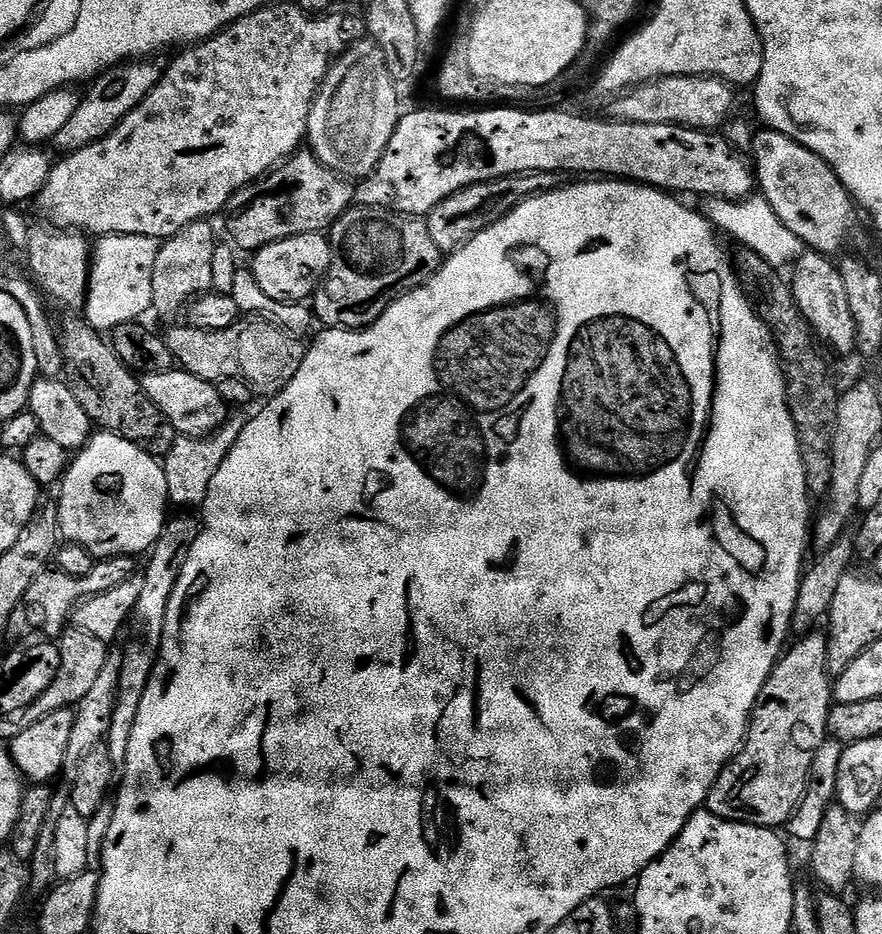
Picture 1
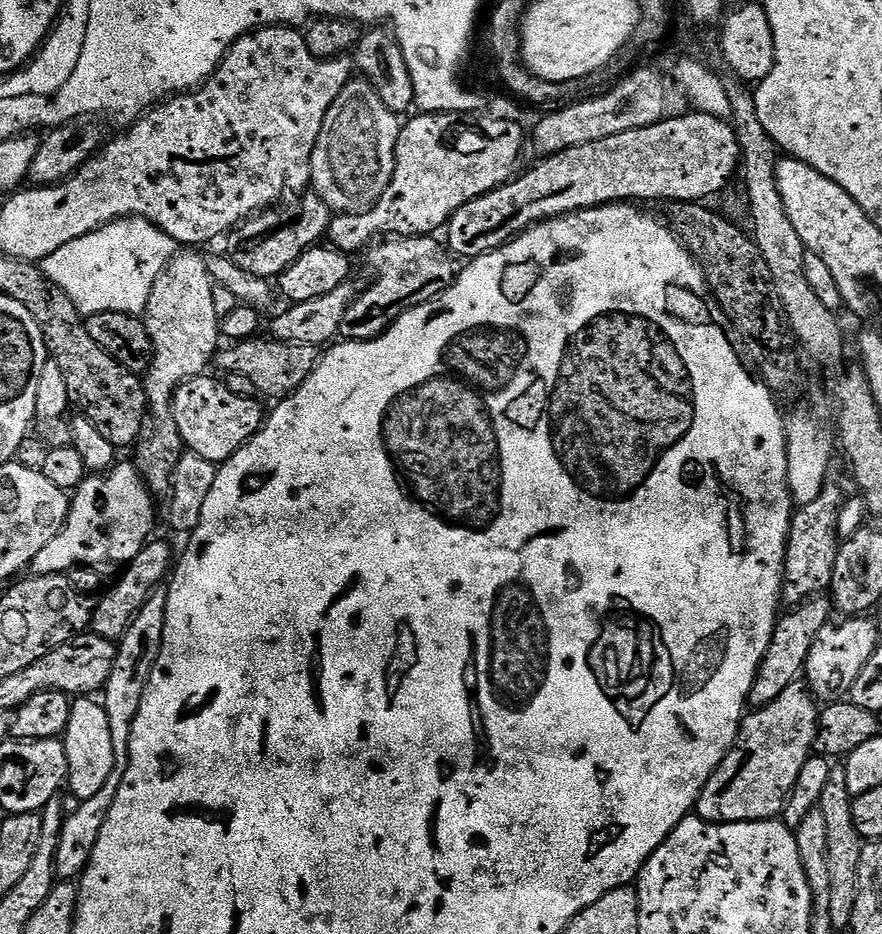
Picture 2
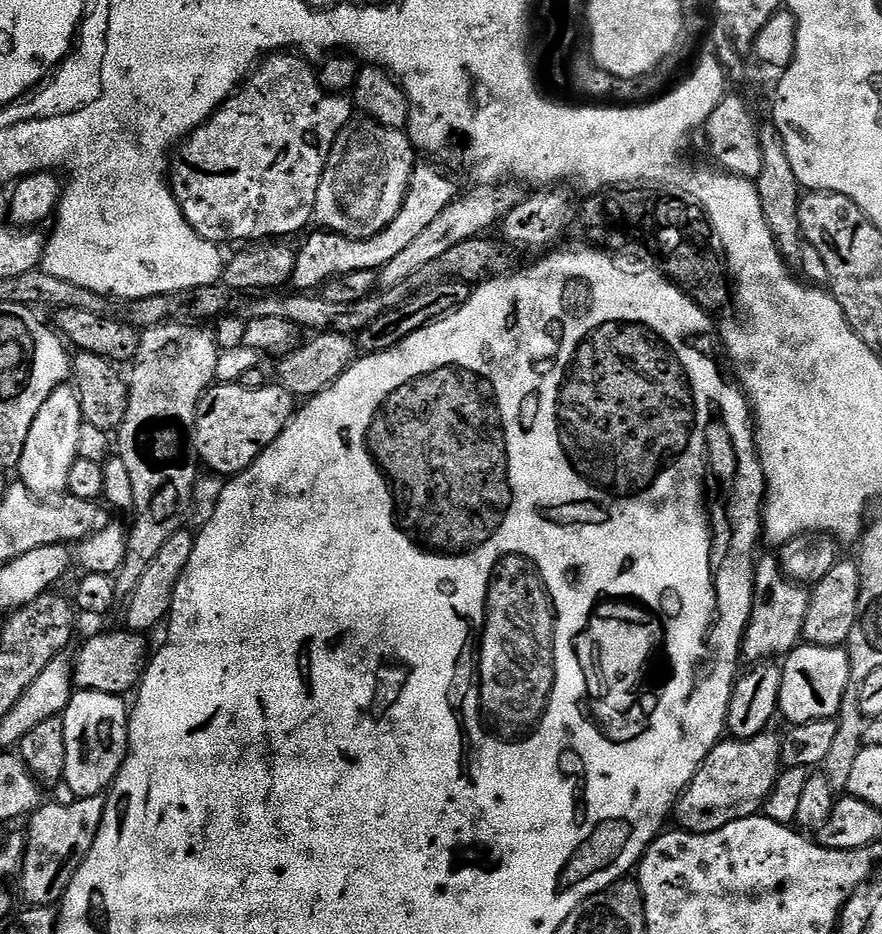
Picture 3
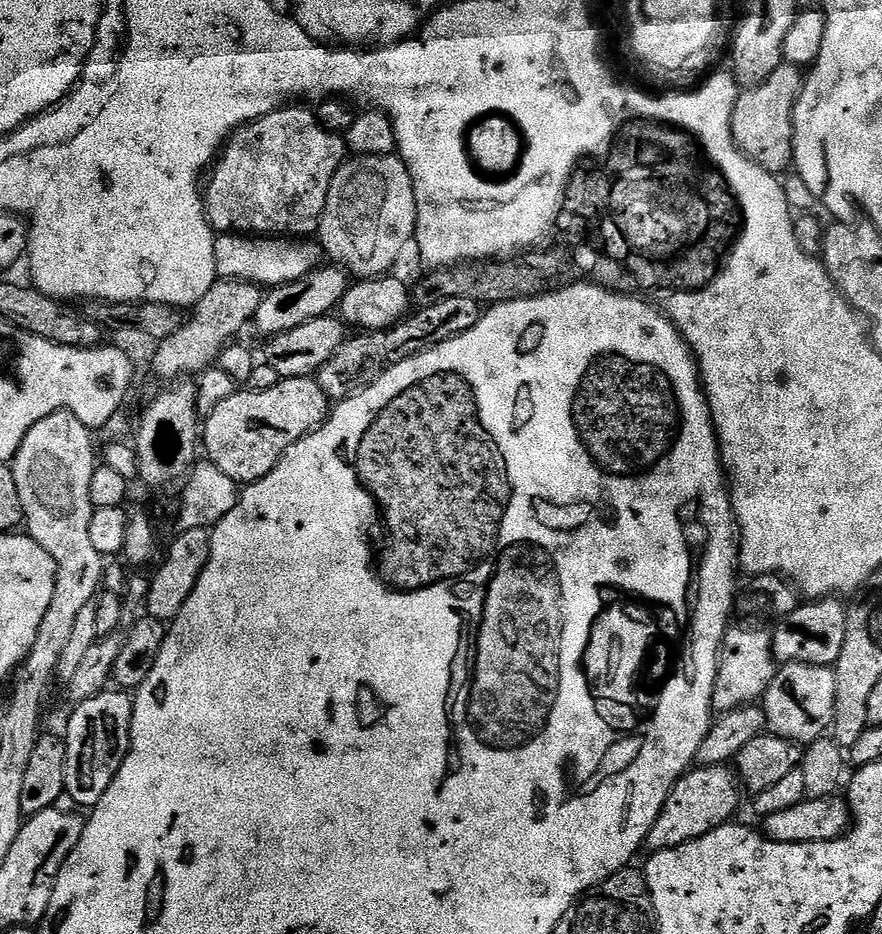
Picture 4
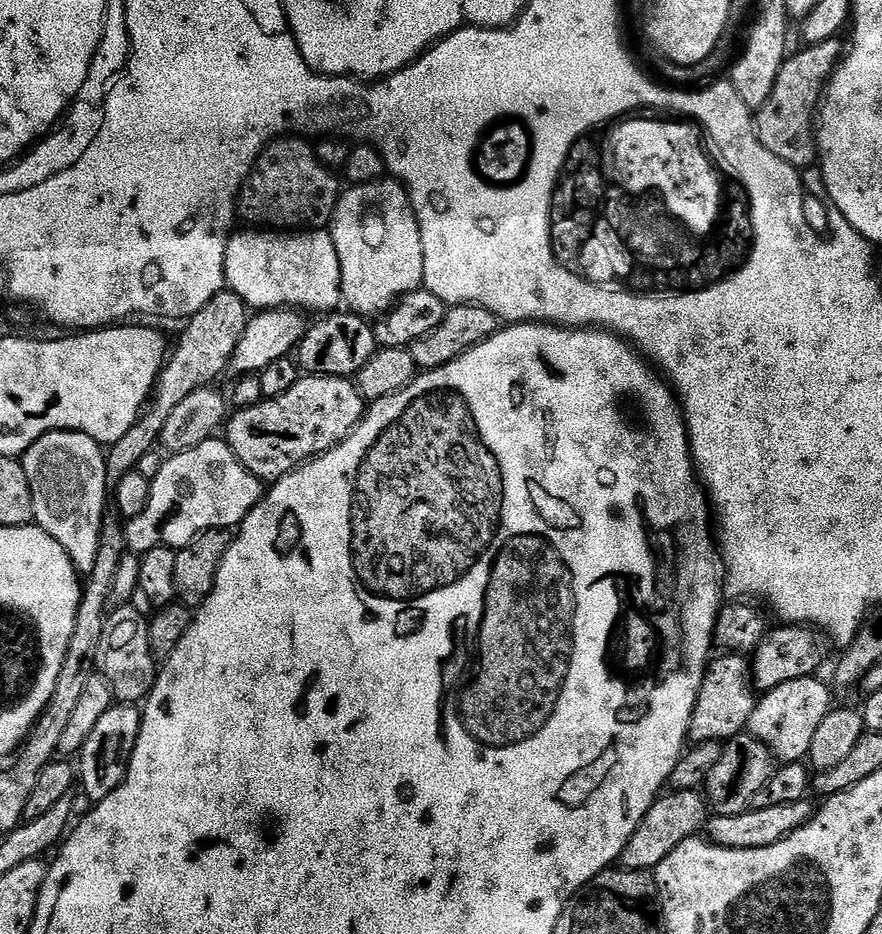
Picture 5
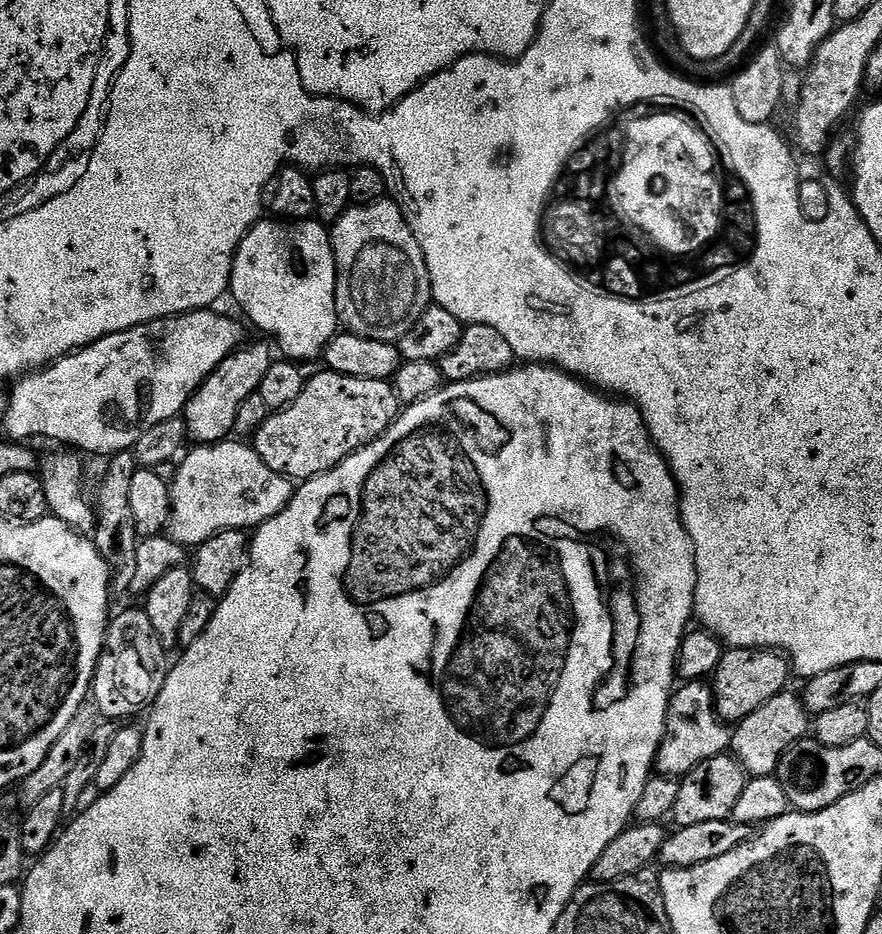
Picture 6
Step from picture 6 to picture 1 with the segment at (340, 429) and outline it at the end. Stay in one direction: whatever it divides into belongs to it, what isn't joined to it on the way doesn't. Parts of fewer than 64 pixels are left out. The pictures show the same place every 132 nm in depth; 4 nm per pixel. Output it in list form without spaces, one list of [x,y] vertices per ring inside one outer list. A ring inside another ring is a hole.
[[[183,370],[167,372],[145,371],[139,377],[142,390],[166,414],[166,418],[181,436],[208,436],[223,426],[230,415],[229,405],[224,403],[217,385]]]

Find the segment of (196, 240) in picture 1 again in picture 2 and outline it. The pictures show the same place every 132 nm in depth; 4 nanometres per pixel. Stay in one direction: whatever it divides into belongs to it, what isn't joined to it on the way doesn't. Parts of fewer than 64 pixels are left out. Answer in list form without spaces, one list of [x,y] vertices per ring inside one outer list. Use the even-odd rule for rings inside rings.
[[[177,251],[162,274],[158,274],[142,313],[145,328],[152,339],[152,364],[142,376],[150,423],[135,445],[134,463],[140,477],[148,485],[148,491],[153,494],[171,493],[172,475],[186,451],[184,439],[172,417],[174,394],[178,386],[196,376],[205,375],[209,371],[208,363],[211,360],[213,363],[221,347],[221,318],[214,312],[213,303],[214,277],[209,261],[204,261],[196,252],[199,251]]]

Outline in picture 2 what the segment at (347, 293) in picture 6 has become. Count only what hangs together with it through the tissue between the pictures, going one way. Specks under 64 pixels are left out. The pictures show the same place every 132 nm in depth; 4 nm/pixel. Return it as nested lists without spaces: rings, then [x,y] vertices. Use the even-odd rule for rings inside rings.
[[[353,78],[340,92],[339,98],[330,106],[326,114],[326,122],[322,122],[322,134],[314,146],[312,155],[312,183],[317,196],[326,202],[333,213],[365,212],[386,194],[386,186],[390,186],[390,178],[394,178],[396,165],[396,143],[402,127],[402,120],[397,113],[391,112],[378,98],[378,90],[370,86],[370,82],[363,78]]]

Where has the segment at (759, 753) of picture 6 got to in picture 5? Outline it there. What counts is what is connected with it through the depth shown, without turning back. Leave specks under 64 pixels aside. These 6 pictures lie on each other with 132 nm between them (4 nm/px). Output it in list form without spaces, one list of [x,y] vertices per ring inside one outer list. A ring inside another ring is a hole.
[[[816,676],[794,678],[794,682],[782,682],[782,686],[763,693],[757,699],[747,731],[754,738],[761,740],[777,761],[784,764],[803,761],[810,750],[810,742],[814,742],[814,734],[818,731],[822,718],[826,718],[826,714],[834,707],[833,689],[829,688]]]

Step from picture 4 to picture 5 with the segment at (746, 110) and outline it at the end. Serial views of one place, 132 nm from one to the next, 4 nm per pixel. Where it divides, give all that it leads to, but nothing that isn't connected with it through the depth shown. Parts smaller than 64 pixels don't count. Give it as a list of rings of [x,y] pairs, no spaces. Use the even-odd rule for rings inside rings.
[[[839,39],[827,40],[821,44],[809,44],[794,58],[785,60],[782,70],[778,70],[778,78],[774,82],[774,90],[770,98],[754,112],[756,133],[770,150],[770,154],[778,154],[782,162],[804,170],[807,164],[815,165],[818,160],[818,145],[814,131],[814,117],[822,103],[824,89],[827,88],[832,73],[842,59],[842,44]]]

